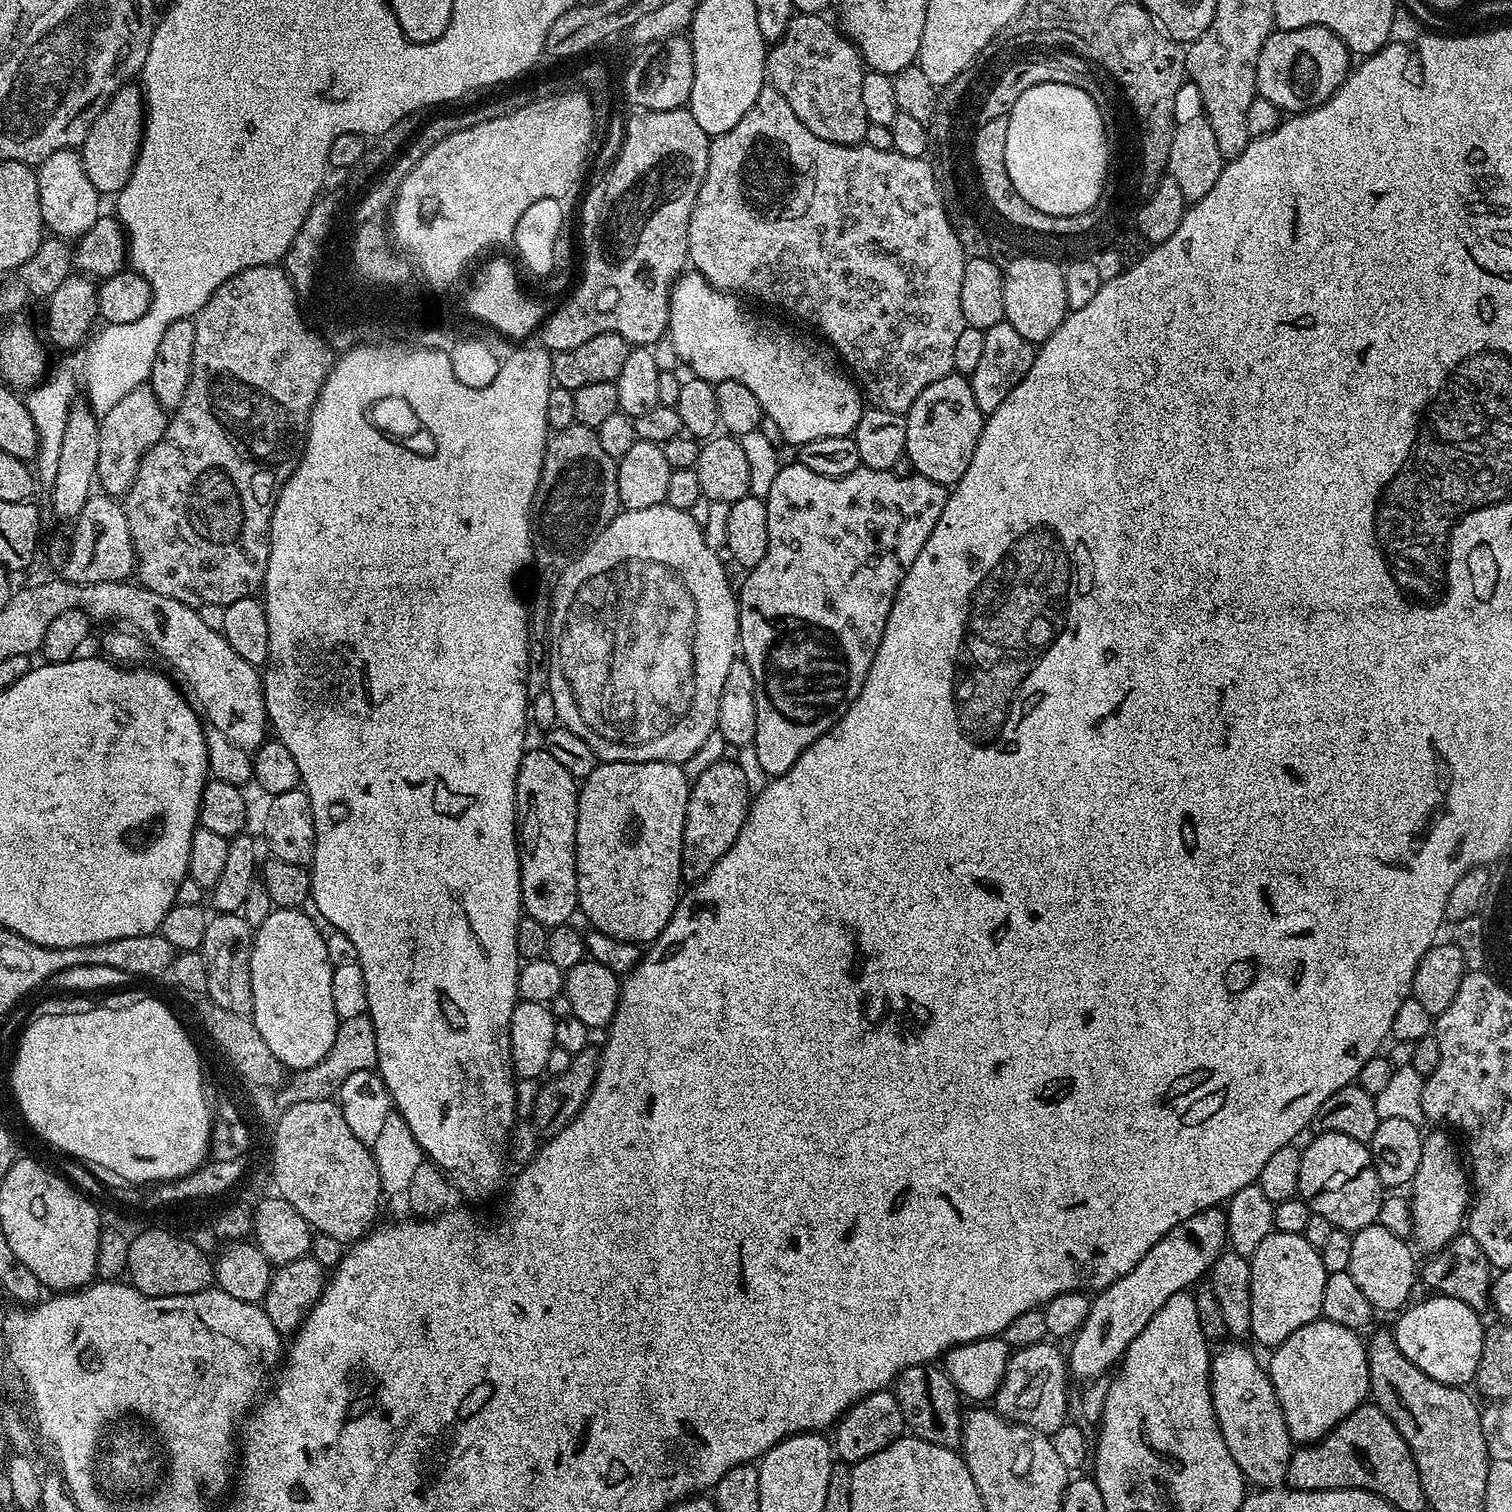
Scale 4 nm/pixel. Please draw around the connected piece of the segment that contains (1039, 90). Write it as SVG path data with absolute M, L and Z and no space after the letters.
M1072 85L1031 86L1014 103L1006 130L1006 174L1034 206L1051 216L1090 211L1108 177L1110 151L1099 106L1085 90Z

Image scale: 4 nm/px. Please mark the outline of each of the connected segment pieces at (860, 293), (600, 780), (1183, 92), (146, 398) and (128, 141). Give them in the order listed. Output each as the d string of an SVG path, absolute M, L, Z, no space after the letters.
M771 86L761 90L758 98L754 98L754 106L742 114L742 119L731 130L711 137L706 178L698 190L698 198L690 214L688 264L722 292L739 294L744 298L753 296L764 304L785 308L809 320L834 349L835 355L854 377L867 403L873 408L907 414L910 406L914 406L914 398L918 398L918 394L922 394L930 382L938 382L938 378L953 375L954 345L958 334L962 334L966 326L962 314L962 270L965 259L954 230L945 224L936 170L927 159L906 158L906 154L892 150L874 150L874 146L865 143L826 142L826 138L810 134L810 130L798 122L798 114L790 110L790 102L786 102L786 98L782 98L782 94L778 94L778 90Z
M614 760L597 763L595 770L590 773L579 785L578 791L578 818L576 819L576 877L578 878L578 894L580 895L579 911L584 912L586 919L592 923L591 927L598 932L605 932L619 940L629 940L641 946L647 946L656 940L666 930L670 918L674 914L676 904L682 895L682 877L680 863L682 862L682 834L686 822L686 806L690 791L690 776L684 773L685 769L678 764L666 762L626 762Z
M1185 82L1178 90L1178 94L1174 94L1172 123L1174 127L1168 155L1167 175L1174 182L1178 182L1185 201L1195 202L1206 198L1206 194L1214 190L1214 182L1218 182L1226 158L1218 150L1218 138L1214 138L1214 130L1210 126L1208 115L1204 113L1202 94L1196 84Z
M149 386L130 390L122 402L117 402L105 416L99 417L101 433L95 479L99 487L104 487L101 488L103 495L120 498L127 494L142 458L160 441L162 434L166 434L169 419L169 413Z
M125 86L114 94L114 98L98 114L90 134L86 134L84 143L79 149L80 161L84 163L86 178L94 182L101 194L118 194L132 176L136 159L140 153L140 142L144 134L146 105L141 89L136 86Z

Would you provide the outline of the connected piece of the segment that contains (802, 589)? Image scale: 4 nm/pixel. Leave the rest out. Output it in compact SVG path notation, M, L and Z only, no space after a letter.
M799 462L785 463L780 469L778 478L774 478L770 486L770 494L764 500L766 506L766 530L768 545L766 558L758 562L747 573L744 585L738 588L738 603L740 606L740 643L739 651L742 658L750 666L750 674L754 674L756 683L756 739L758 762L762 770L766 770L769 778L786 774L794 762L814 741L824 732L828 732L839 722L842 714L858 698L862 686L866 682L866 674L874 662L874 654L878 654L878 646L882 642L882 634L886 630L886 622L890 618L890 606L896 597L902 578L914 566L914 558L918 558L918 550L926 546L926 538L934 530L934 522L948 501L949 489L945 485L934 482L930 478L913 474L906 478L898 478L891 472L874 470L873 468L858 467L845 476L823 476L814 474L814 470L806 470Z

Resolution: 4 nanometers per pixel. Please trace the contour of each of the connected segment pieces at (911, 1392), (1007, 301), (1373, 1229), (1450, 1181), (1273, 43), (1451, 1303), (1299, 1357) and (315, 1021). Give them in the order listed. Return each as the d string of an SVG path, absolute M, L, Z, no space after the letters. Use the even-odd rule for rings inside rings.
M937 1365L908 1367L894 1381L894 1391L902 1409L905 1429L923 1441L947 1448L957 1447L963 1439L962 1398L948 1375Z
M1020 260L1012 263L1011 268L1004 268L1003 273L1002 302L1006 323L1014 326L1014 330L1033 346L1043 344L1058 326L1062 326L1070 311L1066 302L1064 270L1052 268L1052 264L1044 264L1044 260Z
M1378 1222L1352 1233L1348 1273L1377 1313L1399 1313L1413 1299L1412 1287L1418 1284L1418 1260L1416 1264L1412 1252L1413 1245L1405 1237L1390 1234Z
M1432 1130L1424 1136L1422 1162L1418 1174L1414 1174L1410 1185L1412 1205L1412 1235L1415 1247L1424 1254L1435 1254L1447 1246L1456 1236L1461 1235L1470 1211L1470 1176L1466 1171L1462 1152L1447 1136L1444 1130ZM1460 1156L1461 1160L1460 1161ZM1420 1247L1420 1248L1419 1248Z
M1321 24L1285 32L1273 30L1258 58L1256 90L1259 99L1274 102L1284 114L1309 112L1326 103L1342 86L1350 71L1348 59L1350 53L1339 36Z
M1439 1294L1429 1297L1429 1300L1417 1299L1409 1303L1395 1317L1394 1335L1398 1350L1402 1350L1422 1374L1434 1378L1439 1384L1471 1385L1476 1378L1478 1358L1482 1358L1485 1321L1480 1321L1481 1313L1466 1306L1466 1302L1458 1302L1458 1298Z
M1323 1318L1294 1330L1286 1342L1282 1342L1271 1353L1272 1361L1267 1361L1266 1371L1272 1380L1274 1394L1280 1403L1289 1437L1297 1445L1307 1446L1321 1440L1349 1416L1358 1405L1365 1403L1370 1396L1370 1370L1368 1369L1368 1349L1361 1333L1355 1328L1338 1326Z
M276 908L270 914L270 918L266 918L266 922L262 922L262 926L255 929L252 938L252 957L250 958L250 978L252 979L252 993L254 994L254 1002L252 1003L252 1011L250 1017L258 1028L258 1033L262 1034L263 1041L270 1046L270 1051L278 1062L283 1064L285 1069L293 1070L297 1068L314 1067L316 1063L320 1063L327 1056L327 1052L334 1046L336 1027L338 1023L338 1015L336 1016L336 996L332 993L332 960L328 957L328 944L324 941L324 936L320 933L321 925L315 919L311 920L307 916L307 911L299 908Z

